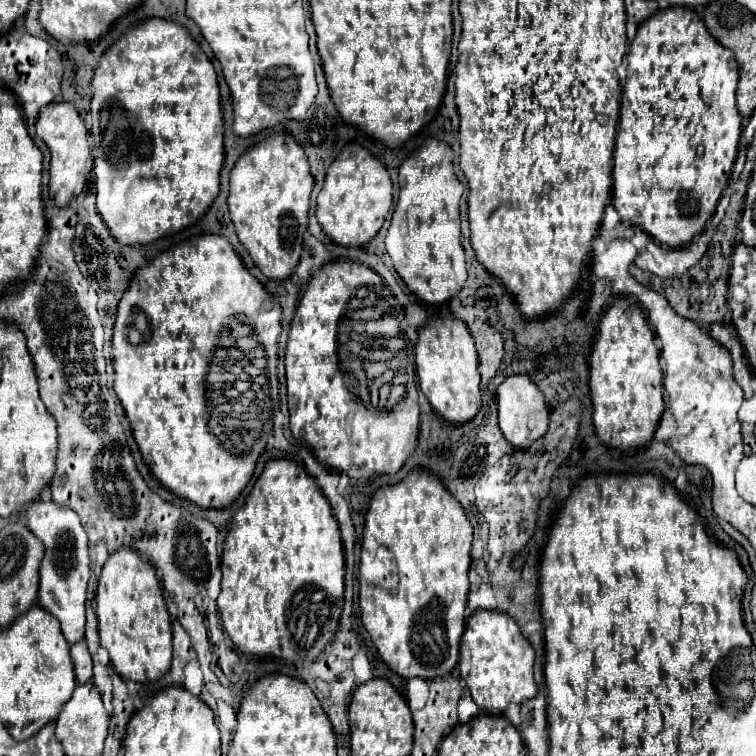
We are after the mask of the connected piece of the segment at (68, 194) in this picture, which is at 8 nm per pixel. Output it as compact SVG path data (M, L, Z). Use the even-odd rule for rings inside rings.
M60 101L52 103L40 111L36 123L36 135L48 145L52 159L50 159L50 197L54 199L56 207L64 207L74 201L88 183L90 173L90 147L86 139L86 127L74 105Z

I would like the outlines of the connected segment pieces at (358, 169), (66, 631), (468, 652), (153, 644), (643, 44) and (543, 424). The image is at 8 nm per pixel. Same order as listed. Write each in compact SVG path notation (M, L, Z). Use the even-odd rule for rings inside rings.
M356 145L344 147L340 157L330 165L324 187L318 195L316 217L324 233L340 245L362 247L382 227L392 207L392 181L386 167Z
M34 501L26 509L28 529L44 543L46 555L40 565L40 591L38 603L48 613L52 613L60 625L62 635L72 645L84 637L84 601L86 601L86 583L90 577L90 559L88 559L88 537L80 525L80 517L68 509L60 507L52 501Z
M478 609L466 621L466 631L460 641L460 677L472 693L480 709L504 711L508 703L520 705L536 695L534 685L534 649L522 637L516 621L502 611Z
M130 547L114 551L102 567L94 603L100 643L108 649L116 673L130 681L148 683L156 681L170 669L172 625L152 563L142 559L142 555Z
M666 7L666 9L656 11L646 21L642 21L638 25L636 37L630 43L630 51L628 51L626 59L628 59L628 73L626 73L624 87L622 87L620 121L618 121L614 157L612 157L612 179L614 179L612 201L614 201L614 207L620 213L622 221L628 221L628 223L640 227L642 231L650 233L662 245L682 247L682 245L690 243L696 235L700 235L704 231L706 221L714 215L716 203L722 195L722 189L730 177L730 171L732 171L732 165L736 159L738 141L740 141L740 133L742 133L742 119L740 119L740 113L736 109L738 65L736 65L732 51L728 51L724 45L720 45L720 43L716 43L716 39L712 39L712 35L704 27L704 21L690 7Z
M512 375L504 379L502 385L496 389L496 403L498 403L498 427L504 439L514 449L526 449L546 433L550 407L546 405L544 395L538 391L538 387L526 375ZM534 429L536 429L536 439L534 439Z

